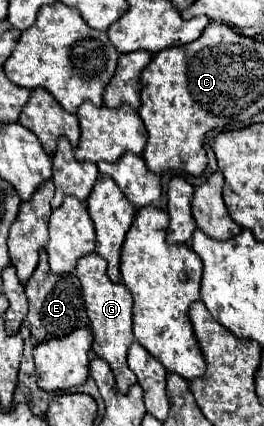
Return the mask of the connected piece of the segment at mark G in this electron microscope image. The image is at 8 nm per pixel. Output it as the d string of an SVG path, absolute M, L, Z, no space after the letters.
M88 253L78 259L76 275L82 283L82 293L84 293L84 303L86 303L86 313L90 319L90 329L94 335L92 341L92 351L108 361L108 365L114 371L116 385L124 393L136 383L136 375L128 369L126 365L126 351L130 343L134 341L132 333L132 295L124 283L112 283L106 275L106 261L98 257L98 253Z

